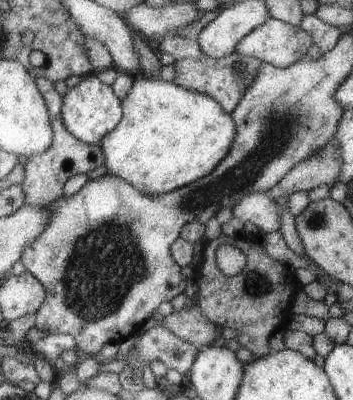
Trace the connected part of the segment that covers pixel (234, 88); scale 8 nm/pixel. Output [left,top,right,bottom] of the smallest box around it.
[172,51,261,114]

